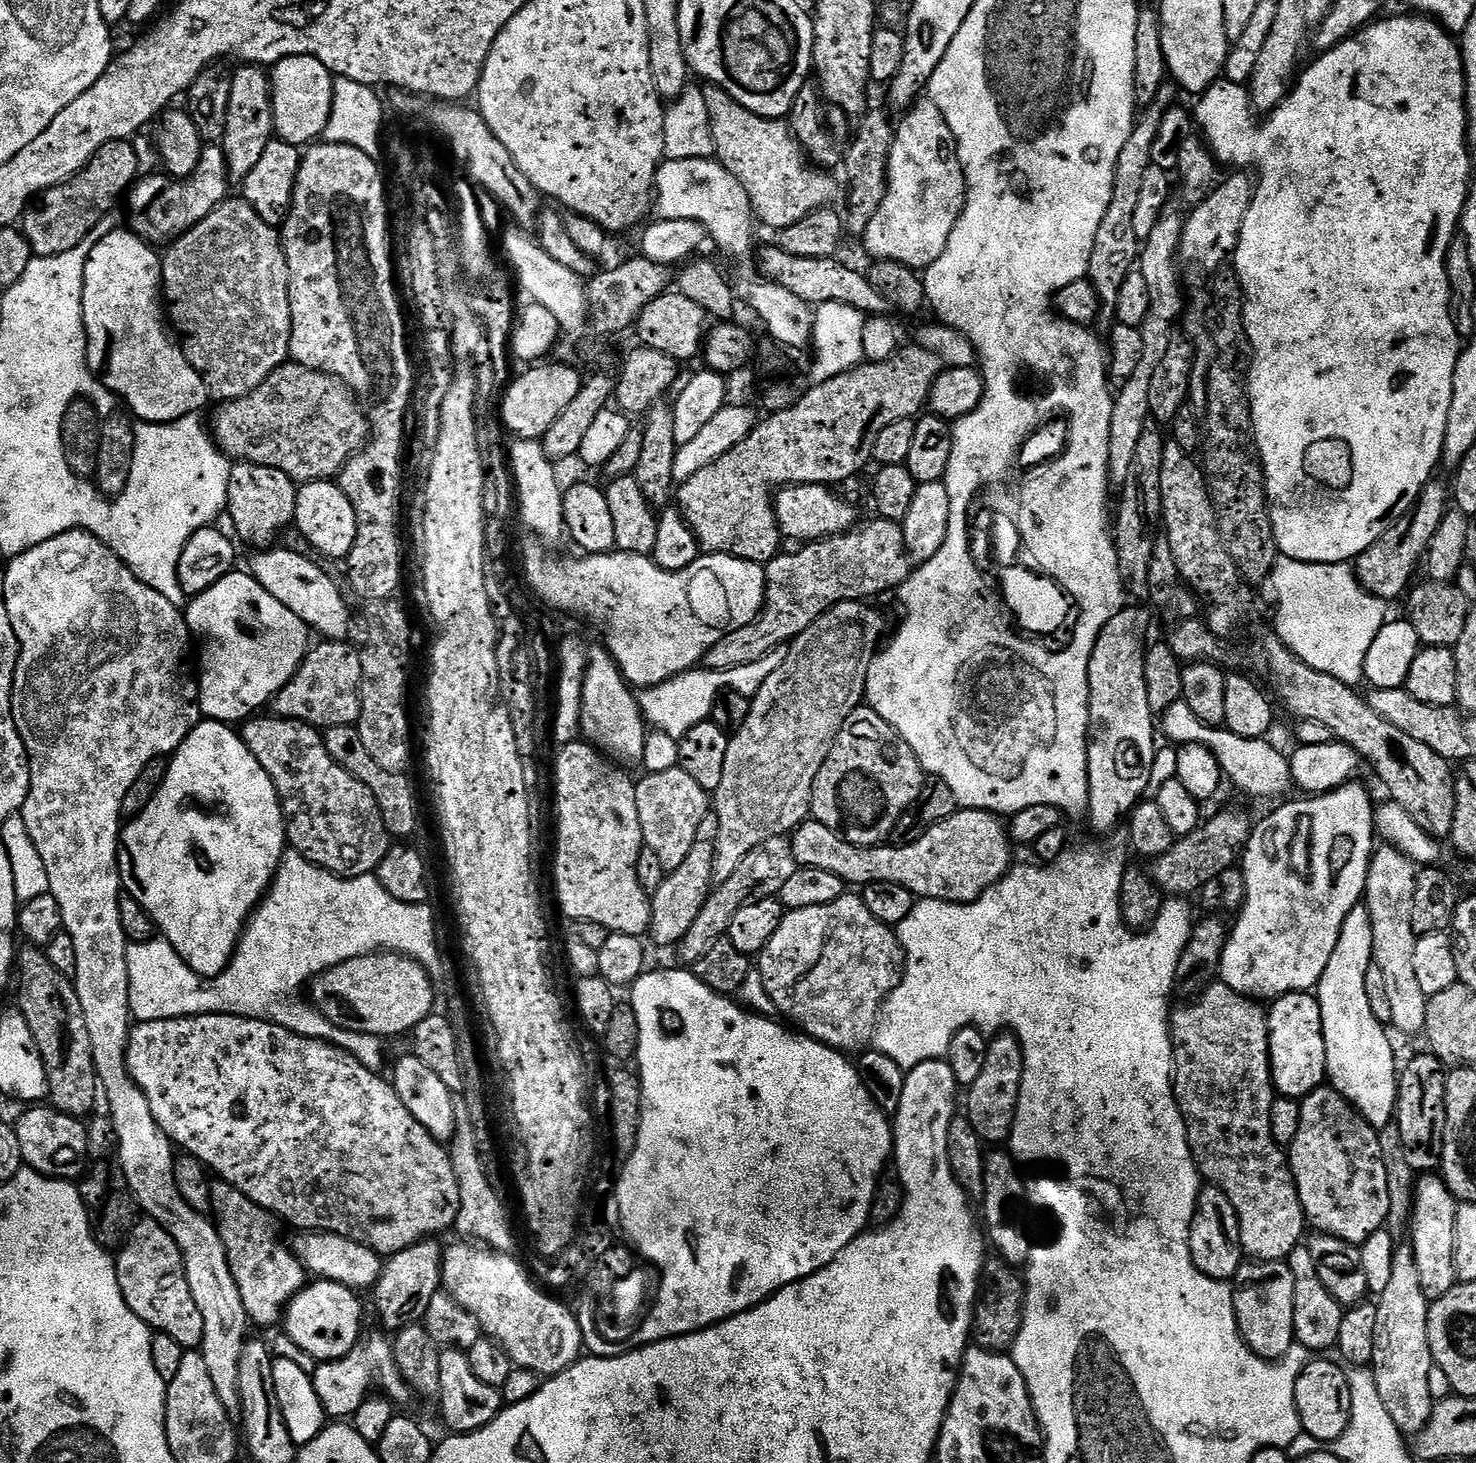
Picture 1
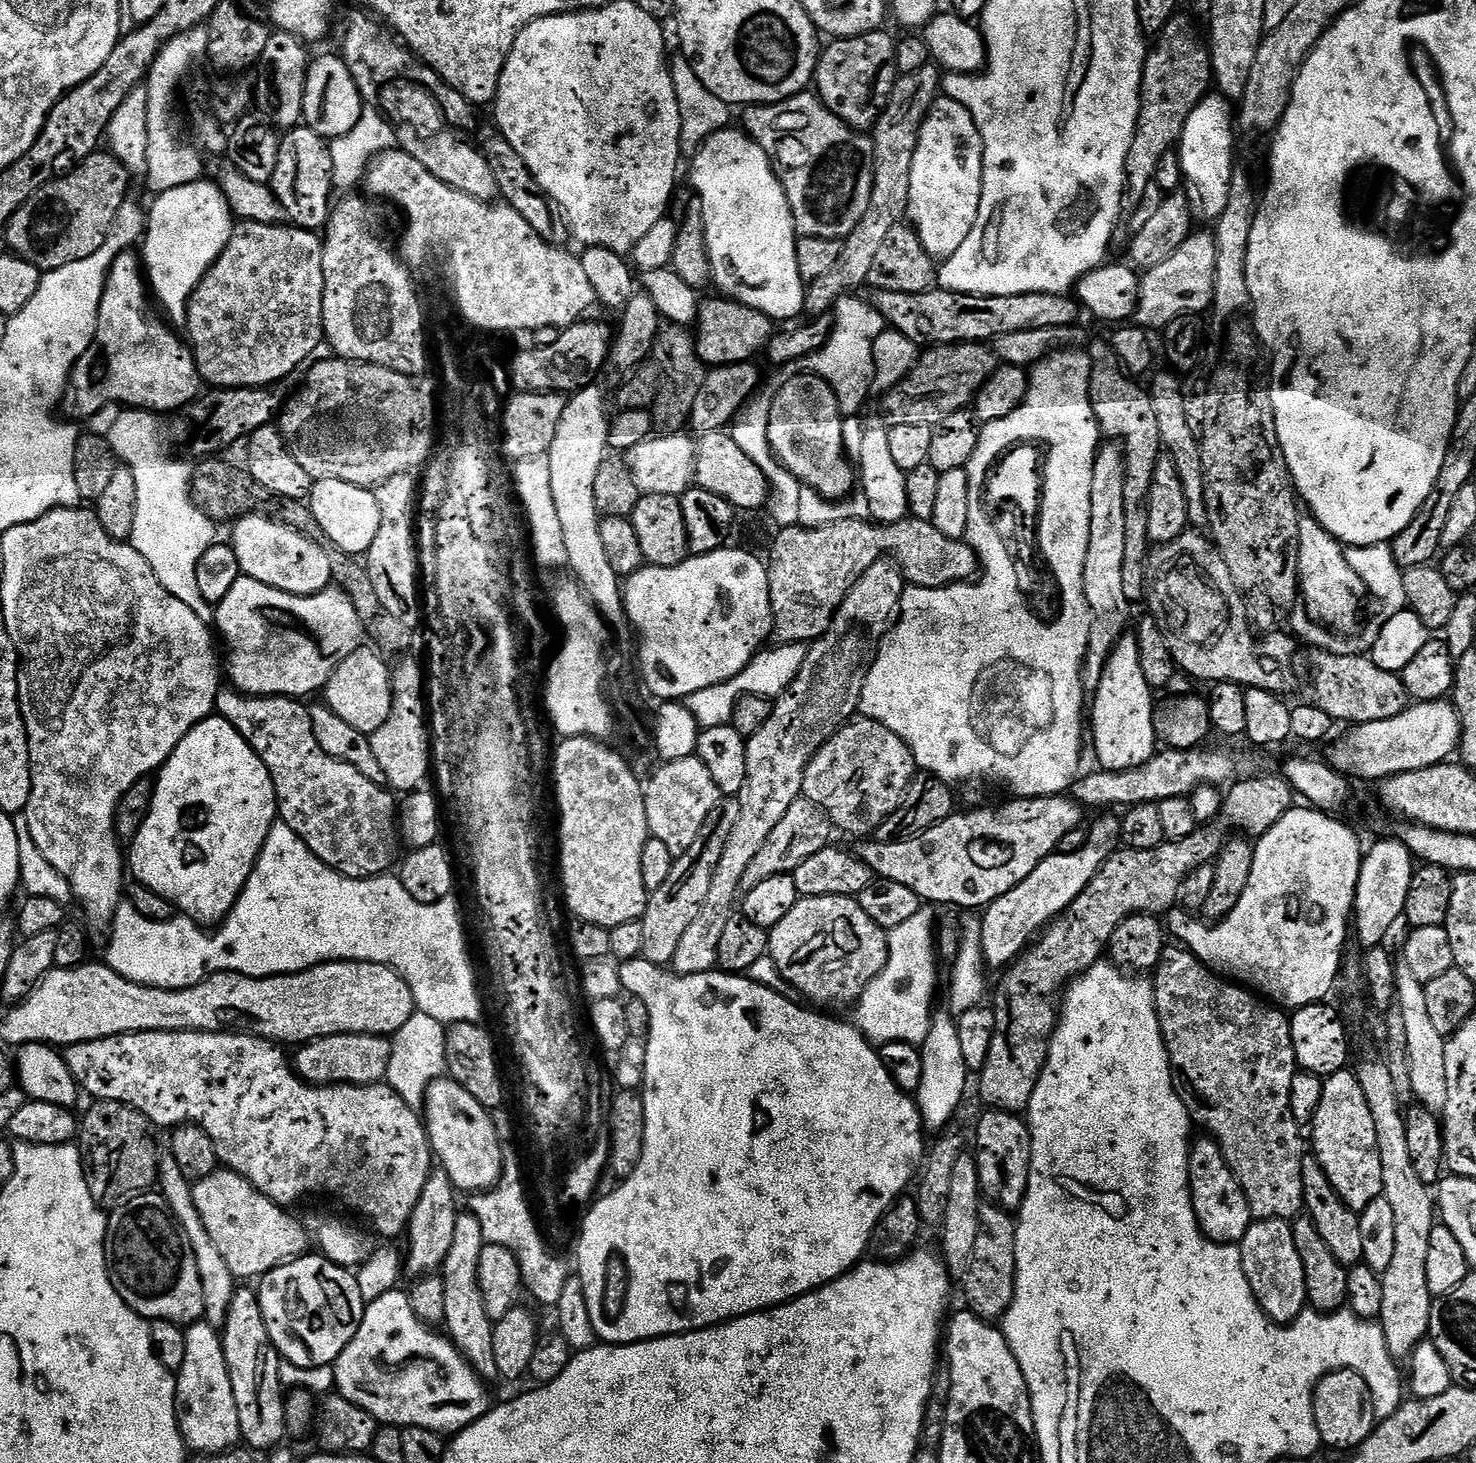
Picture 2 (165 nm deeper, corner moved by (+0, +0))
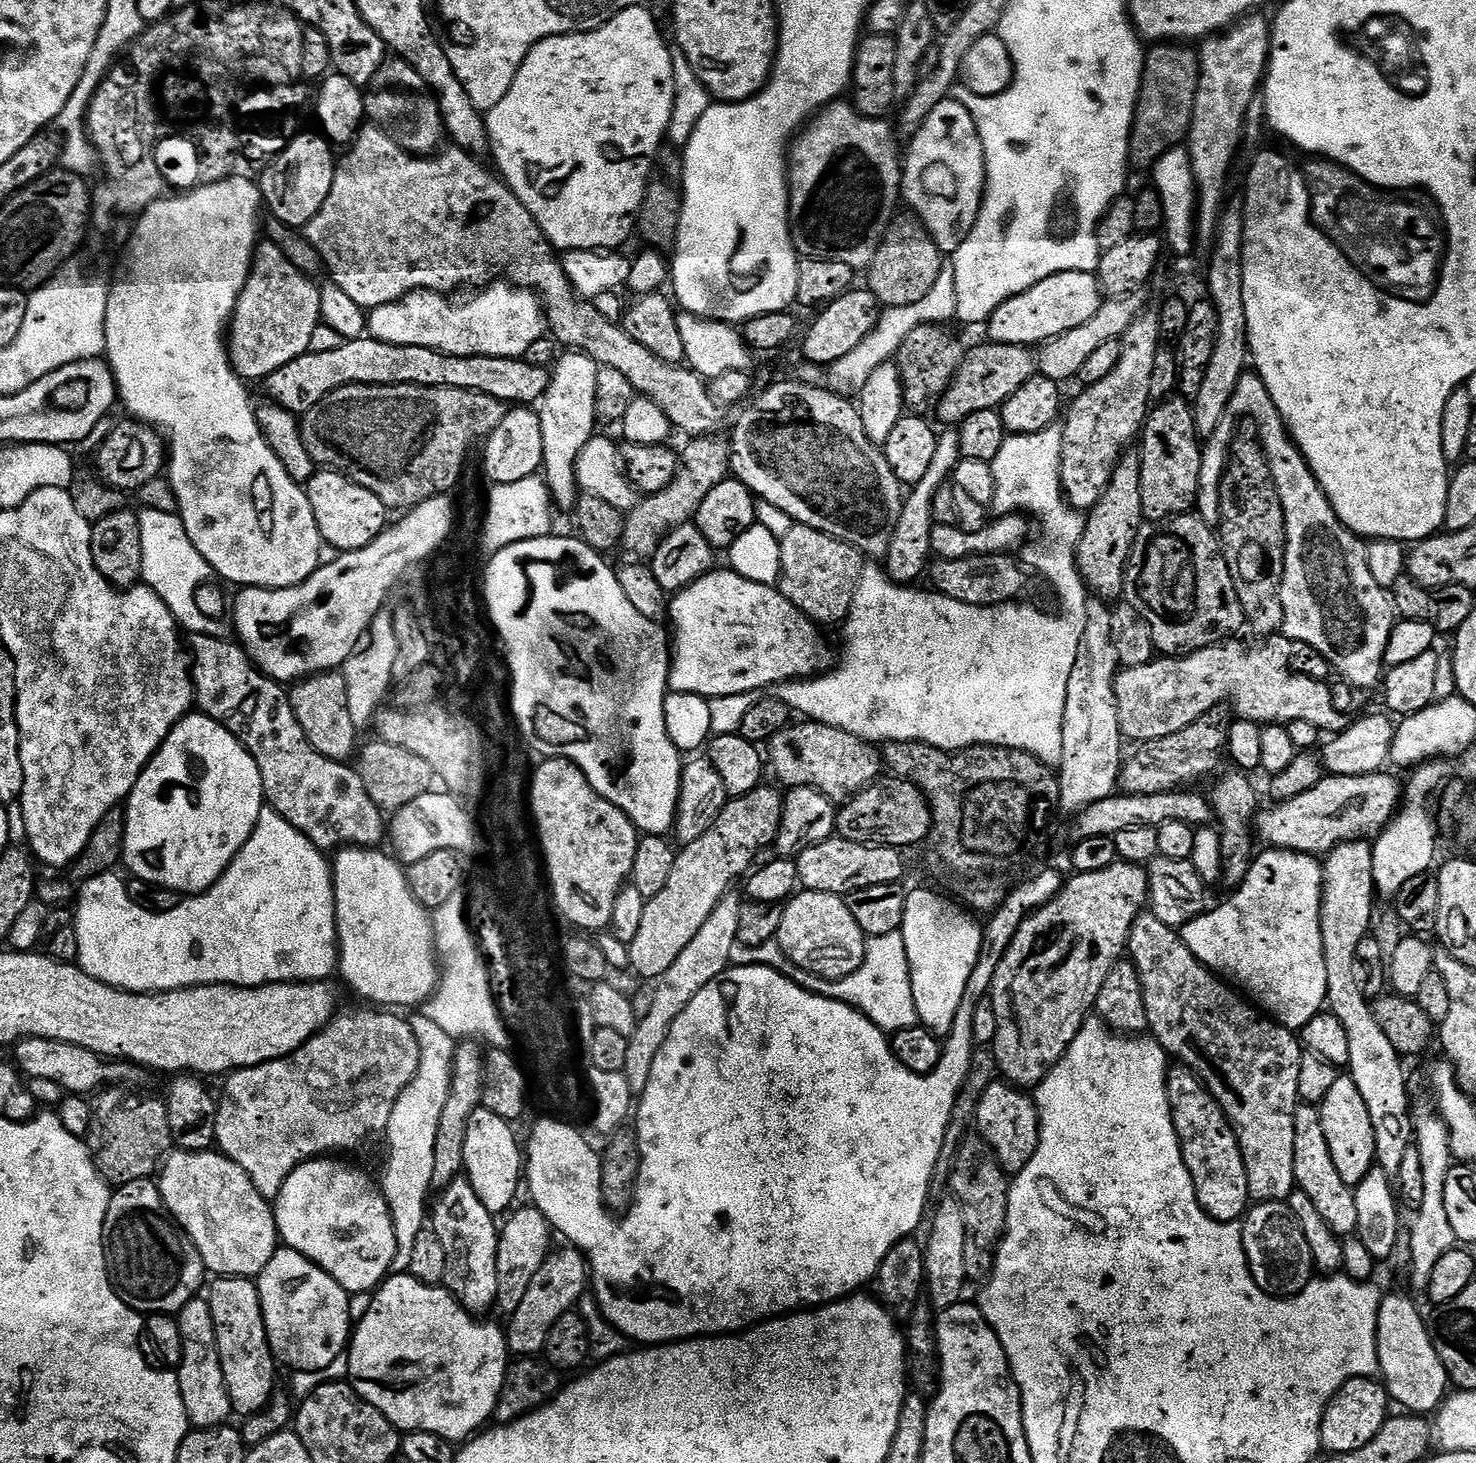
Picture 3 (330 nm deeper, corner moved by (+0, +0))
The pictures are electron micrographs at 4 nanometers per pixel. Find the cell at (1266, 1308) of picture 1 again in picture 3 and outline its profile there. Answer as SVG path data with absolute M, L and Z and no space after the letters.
M1284 1202L1253 1203L1240 1229L1248 1269L1254 1282L1266 1294L1287 1298L1296 1296L1314 1279L1310 1246L1298 1218Z

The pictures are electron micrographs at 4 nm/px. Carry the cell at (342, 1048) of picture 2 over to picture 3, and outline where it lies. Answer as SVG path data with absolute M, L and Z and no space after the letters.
M388 1010L368 1011L372 1012L360 1012L357 1016L337 1014L333 1016L324 1029L310 1037L298 1051L291 1052L289 1056L284 1056L280 1060L271 1060L253 1068L241 1068L227 1077L228 1093L225 1094L224 1100L222 1096L216 1109L215 1147L244 1170L244 1173L250 1178L250 1182L254 1182L258 1194L262 1194L265 1200L269 1202L275 1201L276 1196L282 1190L282 1182L286 1182L286 1178L290 1178L292 1171L300 1164L303 1164L305 1160L335 1153L332 1152L335 1148L341 1148L344 1152L352 1152L355 1148L362 1147L371 1136L384 1134L387 1130L387 1123L390 1122L390 1114L393 1113L394 1104L398 1101L399 1095L406 1090L406 1086L418 1074L418 1039L415 1038L409 1021L403 1015L393 1014Z

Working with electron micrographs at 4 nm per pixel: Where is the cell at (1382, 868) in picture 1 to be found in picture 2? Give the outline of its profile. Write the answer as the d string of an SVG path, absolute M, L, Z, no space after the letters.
M1400 962L1396 966L1396 1000L1401 1003L1403 1020L1407 1031L1407 1053L1409 1054L1410 1074L1406 1084L1412 1087L1419 1103L1429 1112L1443 1113L1446 1106L1446 1037L1438 1034L1432 1025L1426 1007L1426 990L1418 978L1414 978L1410 966Z

